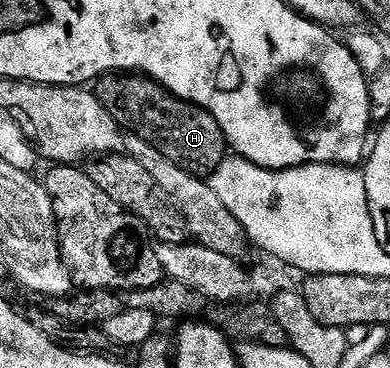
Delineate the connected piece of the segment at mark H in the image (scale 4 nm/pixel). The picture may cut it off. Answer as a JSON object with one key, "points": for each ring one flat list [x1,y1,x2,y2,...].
{"points":[[121,73,102,76,94,84,96,97,109,109,124,132,145,140,157,153,161,153,173,165,185,169,190,175,209,177,228,158,229,148,223,130,205,109,194,107,170,95,162,82,143,83,144,79,125,79]]}

